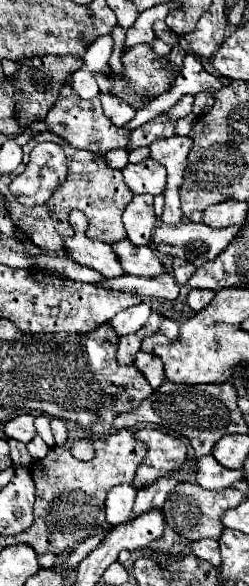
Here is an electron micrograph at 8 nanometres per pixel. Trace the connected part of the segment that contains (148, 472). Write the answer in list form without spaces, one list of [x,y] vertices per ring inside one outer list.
[[[145,427],[135,431],[135,439],[147,445],[147,455],[131,483],[137,491],[139,487],[145,487],[145,483],[153,483],[153,479],[161,479],[161,475],[177,471],[177,467],[187,459],[187,445],[175,435]]]

